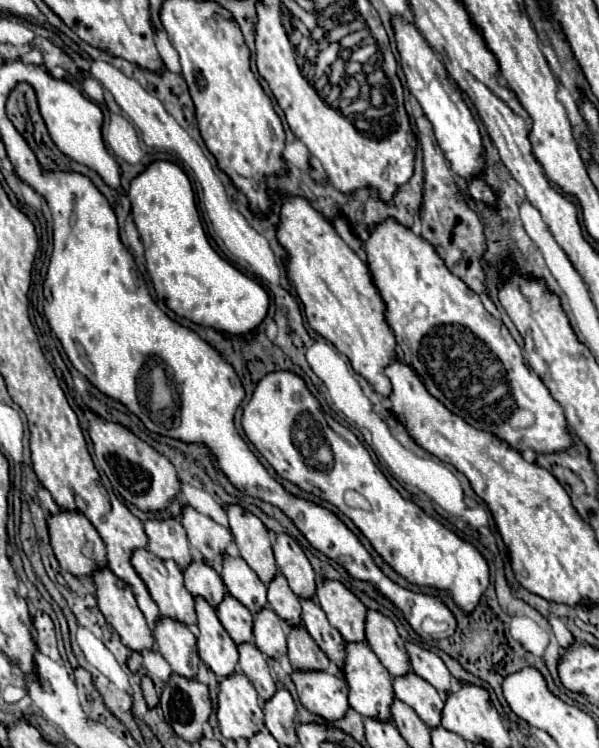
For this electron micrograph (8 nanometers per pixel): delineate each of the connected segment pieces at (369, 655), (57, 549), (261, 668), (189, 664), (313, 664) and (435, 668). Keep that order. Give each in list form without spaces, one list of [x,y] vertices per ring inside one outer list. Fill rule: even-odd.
[[[346,641],[344,651],[346,651],[346,659],[342,665],[342,677],[348,685],[350,707],[364,717],[372,717],[380,721],[390,719],[390,703],[394,699],[394,689],[392,689],[392,677],[388,675],[388,669],[380,663],[380,659],[376,659],[376,653],[368,647],[368,643]]]
[[[60,509],[58,513],[50,515],[48,517],[48,533],[50,533],[50,545],[52,545],[54,553],[56,553],[56,559],[66,571],[70,571],[74,575],[92,577],[92,571],[96,567],[106,565],[104,541],[100,539],[94,525],[80,511],[64,511],[64,509]]]
[[[240,643],[238,653],[240,653],[240,659],[238,659],[240,671],[244,675],[248,675],[248,679],[256,687],[260,699],[270,699],[276,689],[276,683],[270,675],[264,653],[254,643]]]
[[[160,615],[158,621],[152,625],[152,635],[158,651],[168,661],[174,673],[184,677],[196,677],[198,665],[196,637],[188,629],[188,625],[172,617]]]
[[[294,625],[288,631],[288,657],[294,669],[330,671],[330,659],[308,635],[304,625]]]
[[[410,641],[404,643],[404,649],[410,657],[412,663],[412,671],[416,671],[420,677],[424,677],[428,683],[432,683],[438,691],[448,693],[450,691],[450,671],[446,669],[446,665],[442,663],[442,659],[420,647],[420,645],[412,645]]]

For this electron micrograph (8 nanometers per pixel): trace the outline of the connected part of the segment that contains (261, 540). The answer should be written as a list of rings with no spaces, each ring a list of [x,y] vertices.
[[[226,505],[224,509],[240,555],[256,571],[256,575],[268,583],[272,575],[276,575],[278,567],[272,555],[272,541],[266,525],[240,505]]]

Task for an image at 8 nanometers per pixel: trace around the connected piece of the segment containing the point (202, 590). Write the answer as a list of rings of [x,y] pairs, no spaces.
[[[192,559],[190,565],[182,569],[182,575],[184,575],[186,589],[192,595],[202,595],[204,599],[208,599],[212,607],[216,607],[226,593],[226,587],[220,575],[204,559],[198,559],[198,561]]]

